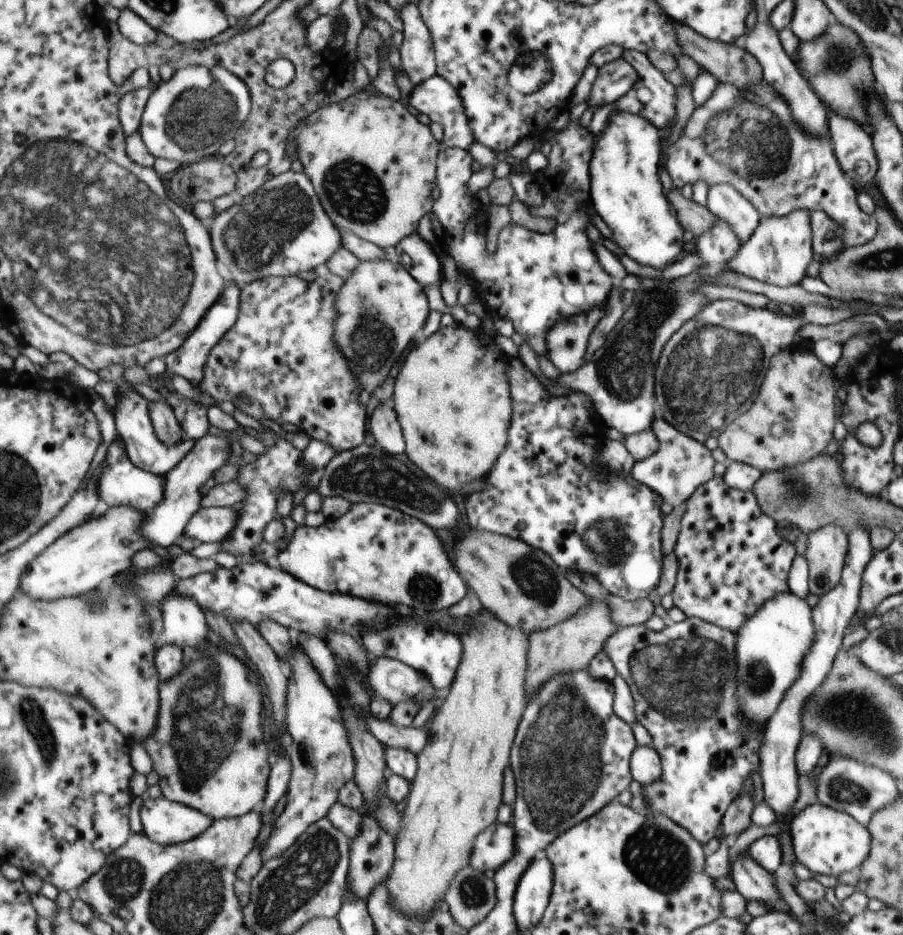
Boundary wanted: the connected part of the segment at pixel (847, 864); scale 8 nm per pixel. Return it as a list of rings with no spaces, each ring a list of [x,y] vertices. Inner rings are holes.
[[[810,803],[790,822],[790,837],[795,860],[812,874],[838,877],[844,872],[862,866],[870,852],[870,834],[851,813],[842,812],[820,803]]]

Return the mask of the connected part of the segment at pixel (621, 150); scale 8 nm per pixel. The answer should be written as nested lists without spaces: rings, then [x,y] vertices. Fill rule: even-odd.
[[[613,111],[611,112],[608,122],[605,128],[597,134],[596,138],[596,152],[592,153],[592,207],[595,212],[606,223],[606,226],[612,230],[612,239],[618,245],[618,248],[630,256],[632,260],[636,260],[638,264],[643,266],[650,266],[650,268],[656,268],[656,270],[663,270],[668,264],[673,265],[680,252],[682,252],[682,246],[684,246],[684,230],[678,222],[679,218],[676,218],[676,214],[672,212],[672,206],[668,204],[666,196],[664,196],[664,190],[658,182],[658,162],[660,162],[660,136],[658,136],[658,128],[654,124],[650,124],[644,116],[640,116],[639,113],[632,114],[630,112]]]

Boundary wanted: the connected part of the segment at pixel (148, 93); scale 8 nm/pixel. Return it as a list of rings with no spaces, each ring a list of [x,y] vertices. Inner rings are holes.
[[[154,84],[148,88],[128,94],[120,104],[120,112],[127,136],[134,136],[136,132],[141,132],[143,116],[146,112],[151,96],[154,94]]]

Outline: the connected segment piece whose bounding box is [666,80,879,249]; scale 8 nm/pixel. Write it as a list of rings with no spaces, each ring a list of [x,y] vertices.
[[[766,80],[749,90],[740,90],[734,84],[718,82],[710,98],[694,109],[692,116],[684,124],[682,135],[669,146],[667,153],[666,169],[672,178],[673,186],[678,189],[684,184],[693,185],[699,180],[705,181],[708,188],[712,184],[732,184],[758,210],[760,216],[781,217],[799,209],[807,209],[810,212],[822,210],[836,224],[842,226],[844,249],[866,244],[878,234],[879,222],[876,217],[865,213],[859,207],[859,196],[852,186],[852,180],[839,164],[830,136],[808,136],[794,122],[792,108],[788,108],[784,96],[778,96]]]

